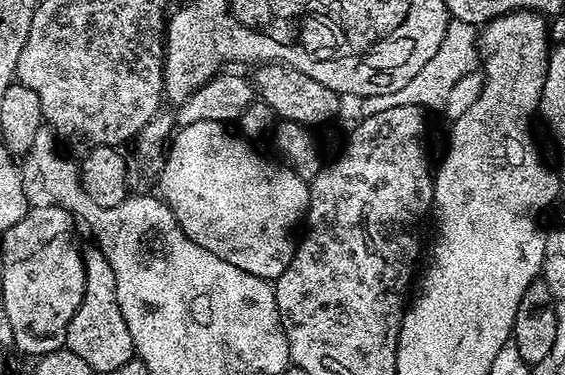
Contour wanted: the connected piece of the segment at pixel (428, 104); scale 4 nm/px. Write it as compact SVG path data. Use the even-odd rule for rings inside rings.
M451 19L448 30L444 34L444 42L440 42L440 50L436 50L436 54L432 54L432 58L428 58L428 63L408 81L408 86L403 86L401 90L396 90L396 94L361 97L361 115L371 116L385 108L404 106L405 104L415 104L427 110L433 110L433 108L438 108L438 110L445 109L446 99L449 92L452 91L452 86L456 86L456 81L459 78L464 78L464 74L475 71L479 67L479 35L479 29L475 25L463 20Z

